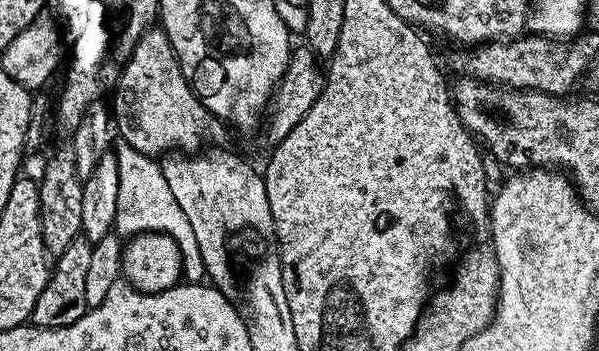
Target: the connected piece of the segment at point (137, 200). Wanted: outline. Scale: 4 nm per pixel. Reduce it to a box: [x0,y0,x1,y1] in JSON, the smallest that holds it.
[112,140,206,284]

